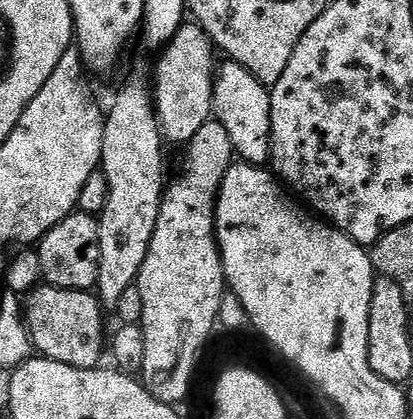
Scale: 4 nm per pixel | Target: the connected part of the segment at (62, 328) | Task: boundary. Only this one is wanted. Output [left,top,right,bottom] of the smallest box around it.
[25,284,105,369]

